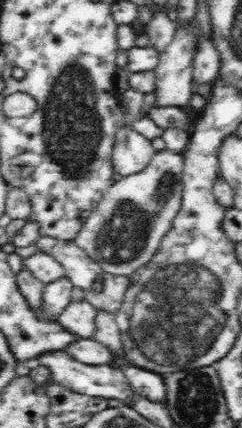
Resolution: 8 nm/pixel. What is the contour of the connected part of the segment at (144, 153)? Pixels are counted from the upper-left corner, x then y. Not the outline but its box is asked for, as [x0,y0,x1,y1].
[112,125,155,176]

